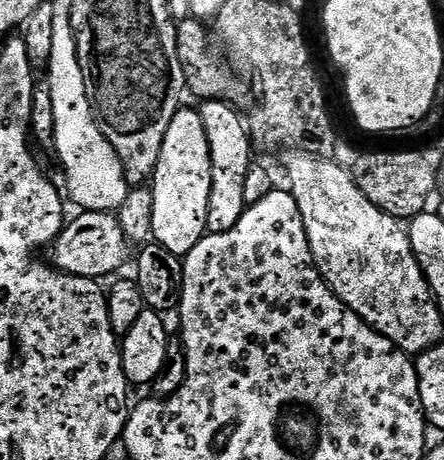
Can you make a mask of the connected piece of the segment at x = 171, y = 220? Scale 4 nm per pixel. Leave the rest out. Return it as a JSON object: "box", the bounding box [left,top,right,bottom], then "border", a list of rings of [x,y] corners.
{"box":[149,107,211,259],"border":[[[181,107],[173,115],[149,186],[153,199],[151,236],[154,244],[182,259],[207,233],[209,215],[211,152],[198,108]]]}

